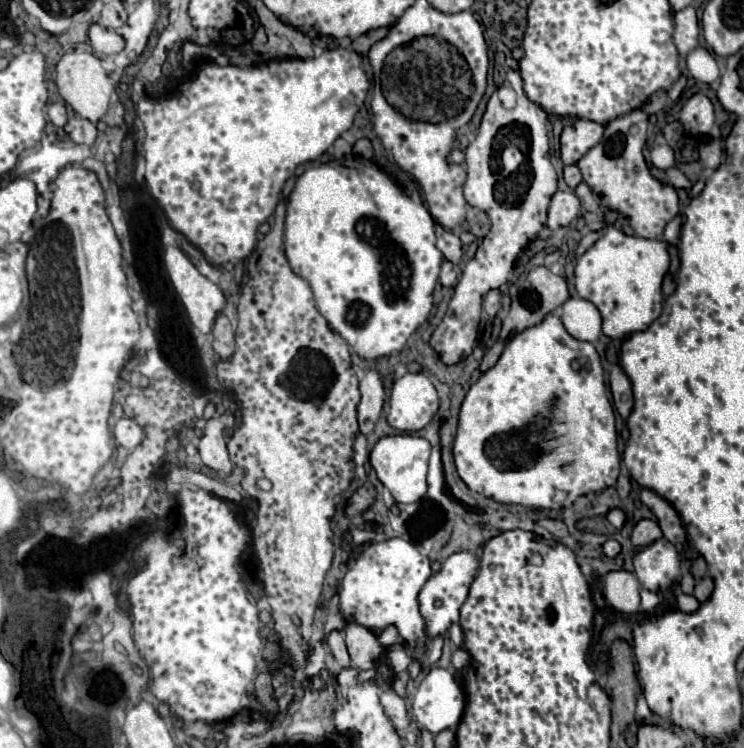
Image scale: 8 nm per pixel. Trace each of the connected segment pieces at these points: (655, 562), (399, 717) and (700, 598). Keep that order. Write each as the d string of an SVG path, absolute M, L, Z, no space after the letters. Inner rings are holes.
M659 538L655 544L649 544L633 554L633 566L635 576L645 590L661 592L676 581L681 562L675 546L669 540Z
M383 690L381 696L379 696L389 720L393 722L395 728L399 728L399 732L403 732L409 724L407 720L407 708L405 708L405 702L401 700L401 696L397 696L393 690Z
M705 576L695 584L693 596L697 598L697 602L705 602L711 596L711 592L713 592L713 580L709 576Z

